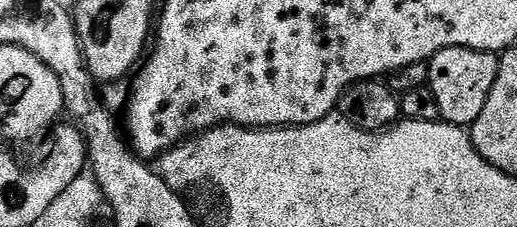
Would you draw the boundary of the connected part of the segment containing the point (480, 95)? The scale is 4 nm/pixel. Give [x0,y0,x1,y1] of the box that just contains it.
[428,48,500,126]

